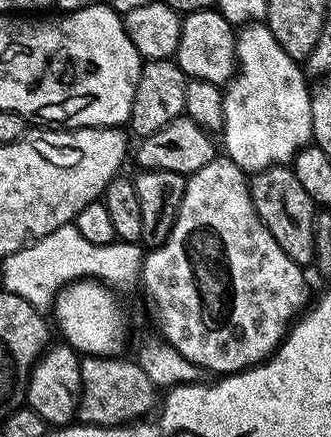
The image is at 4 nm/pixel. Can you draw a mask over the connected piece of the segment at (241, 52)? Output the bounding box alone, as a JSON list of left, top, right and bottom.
[221,24,312,172]

